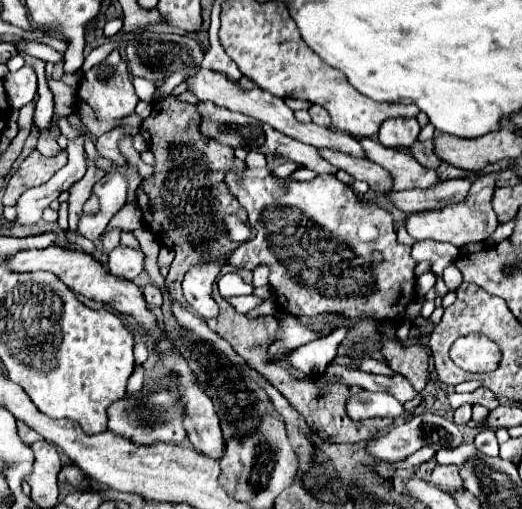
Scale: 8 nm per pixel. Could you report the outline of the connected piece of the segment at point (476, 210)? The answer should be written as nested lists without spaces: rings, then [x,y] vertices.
[[[494,173],[484,175],[484,177],[480,177],[472,183],[472,189],[470,189],[466,201],[456,203],[456,205],[448,205],[440,211],[414,213],[406,221],[406,229],[416,241],[434,239],[434,241],[452,243],[456,247],[462,247],[462,245],[468,245],[468,243],[482,243],[498,227],[498,217],[496,217],[496,213],[492,209],[492,203],[490,203],[490,197],[492,197],[494,189],[496,189],[496,175]]]

